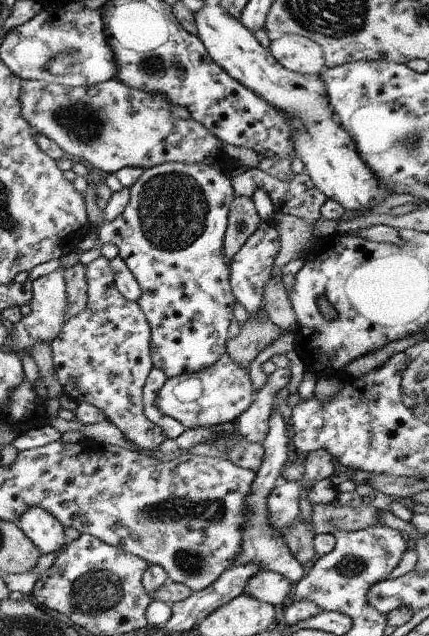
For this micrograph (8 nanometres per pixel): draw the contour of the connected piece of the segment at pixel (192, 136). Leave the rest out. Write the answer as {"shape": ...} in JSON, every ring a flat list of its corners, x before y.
{"shape":[[109,78,105,82,89,87,75,88,20,79,19,110,21,110,21,118,31,126,34,135,43,134,49,140,53,140,63,154,81,158,91,164,95,170,101,170,105,174,114,174,123,166,142,168,144,171,165,162,207,164,207,166,217,166,228,174,236,165,225,152,223,143,213,134,209,134,205,126,201,126,191,118,181,120,171,116,170,104,161,94,147,94,142,90,121,84,116,78]]}

